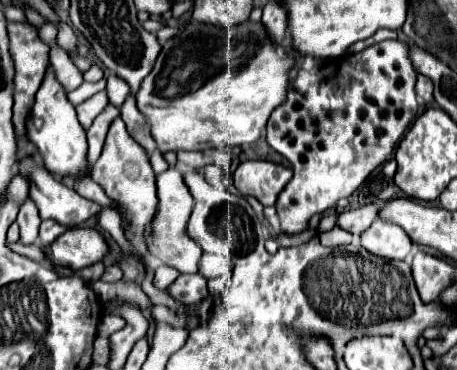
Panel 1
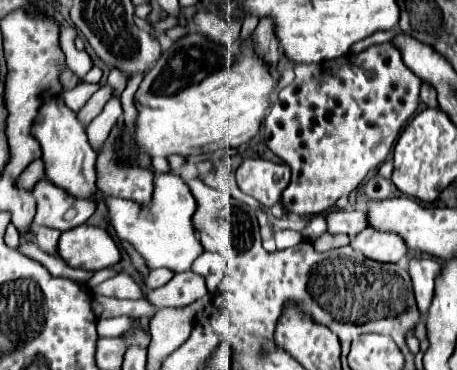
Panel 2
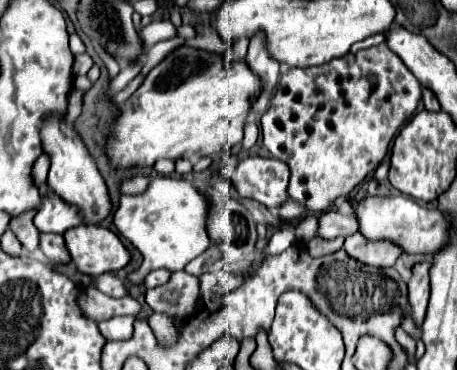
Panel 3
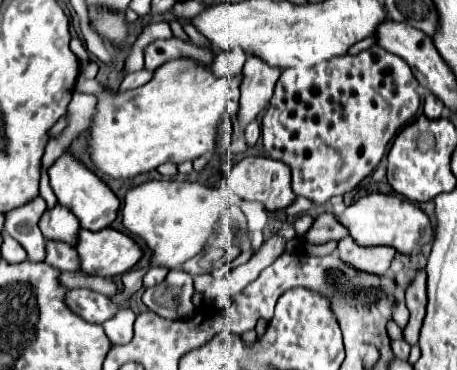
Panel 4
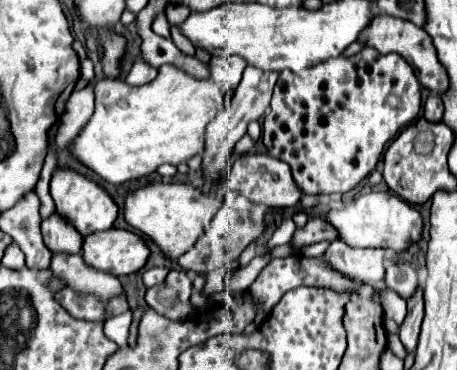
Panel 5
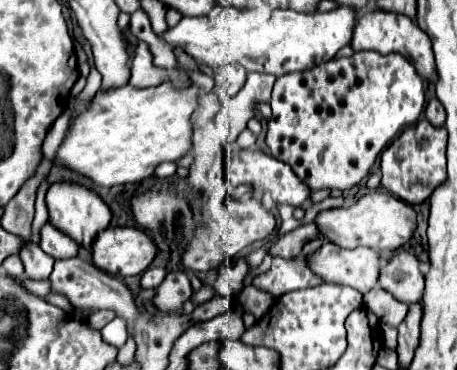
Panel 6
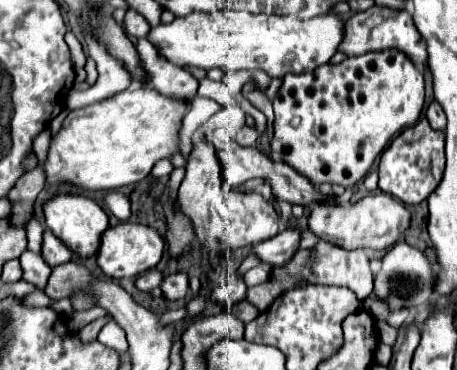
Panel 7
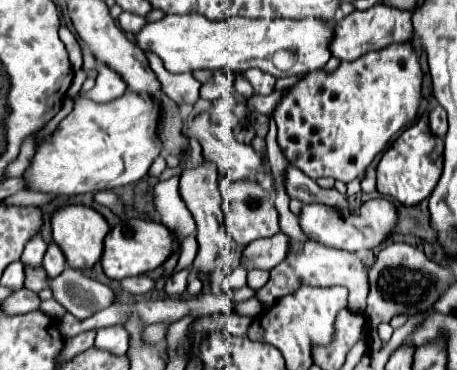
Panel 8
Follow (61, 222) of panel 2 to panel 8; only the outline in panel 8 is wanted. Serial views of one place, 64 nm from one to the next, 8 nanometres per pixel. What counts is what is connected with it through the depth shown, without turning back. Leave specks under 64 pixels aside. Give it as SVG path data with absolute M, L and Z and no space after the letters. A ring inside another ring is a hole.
M52 242L52 244L48 246L48 250L46 250L42 268L46 270L48 278L56 278L56 276L64 270L64 266L66 266L66 258L64 258L64 254L60 252L60 248Z

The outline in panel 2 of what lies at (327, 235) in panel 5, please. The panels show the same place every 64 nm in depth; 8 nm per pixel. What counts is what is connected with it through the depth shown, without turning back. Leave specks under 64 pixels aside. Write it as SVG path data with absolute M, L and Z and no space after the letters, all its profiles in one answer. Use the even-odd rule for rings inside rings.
M332 210L326 216L328 222L328 232L330 234L348 234L356 236L366 228L366 212L354 210L354 212L342 212L342 210Z

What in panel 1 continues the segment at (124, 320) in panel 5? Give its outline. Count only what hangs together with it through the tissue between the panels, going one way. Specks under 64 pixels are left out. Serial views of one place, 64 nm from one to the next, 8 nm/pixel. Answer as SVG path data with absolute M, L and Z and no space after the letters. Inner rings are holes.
M102 316L98 324L98 336L112 336L112 332L118 332L118 328L124 328L122 316Z

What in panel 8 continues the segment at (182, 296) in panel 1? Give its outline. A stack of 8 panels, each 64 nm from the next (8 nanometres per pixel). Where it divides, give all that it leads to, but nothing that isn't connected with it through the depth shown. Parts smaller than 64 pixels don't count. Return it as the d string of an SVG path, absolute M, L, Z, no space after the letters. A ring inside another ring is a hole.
M178 270L178 272L174 272L172 276L166 278L164 292L166 292L168 296L180 296L180 294L184 294L184 290L186 290L186 278L188 278L188 270Z

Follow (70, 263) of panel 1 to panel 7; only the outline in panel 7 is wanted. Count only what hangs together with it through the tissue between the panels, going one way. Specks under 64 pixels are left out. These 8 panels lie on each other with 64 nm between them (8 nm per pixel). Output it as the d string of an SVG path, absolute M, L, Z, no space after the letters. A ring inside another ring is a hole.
M120 222L114 228L108 228L102 236L102 244L98 250L98 266L108 278L134 278L150 268L154 268L164 254L164 238L152 226L134 224L134 222Z

